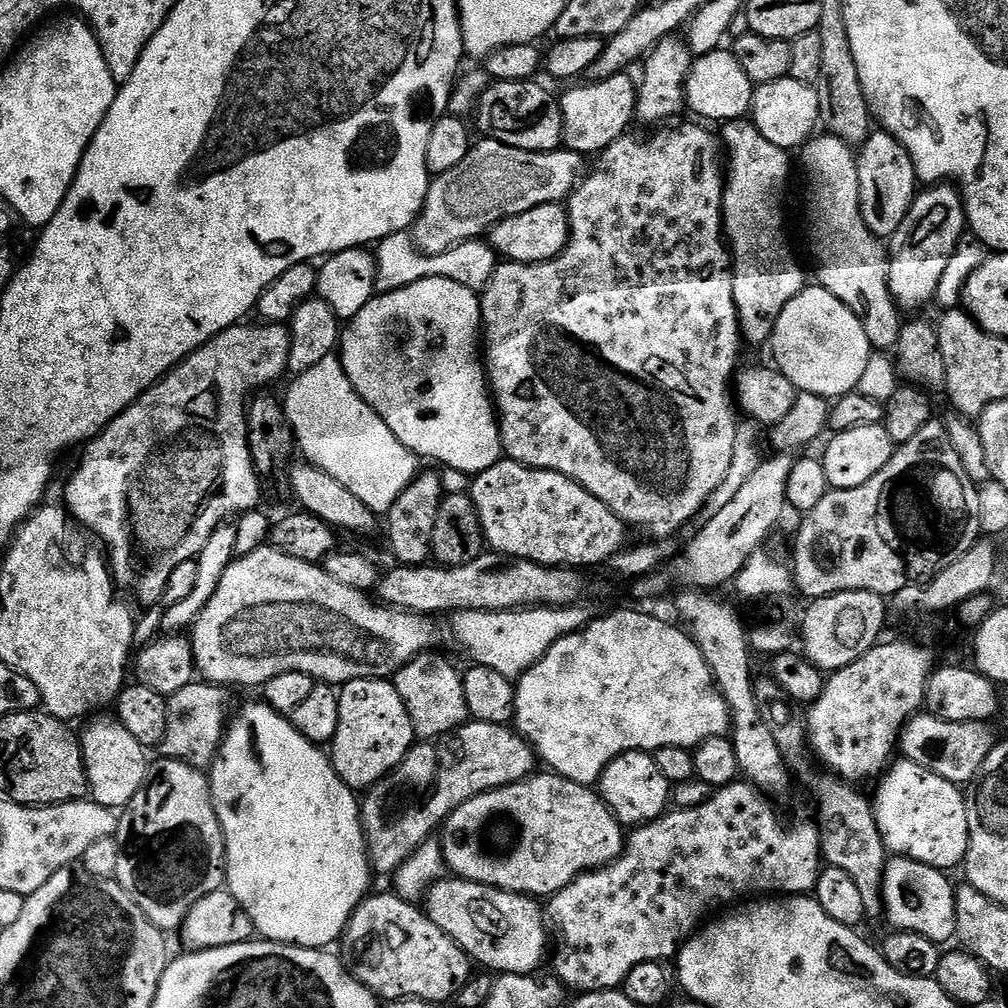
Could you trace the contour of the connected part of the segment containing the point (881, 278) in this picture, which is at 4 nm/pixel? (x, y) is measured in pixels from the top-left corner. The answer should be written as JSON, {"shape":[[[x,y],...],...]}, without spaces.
{"shape":[[[831,134],[813,135],[812,139],[807,144],[803,145],[799,149],[798,155],[800,155],[800,164],[798,160],[798,168],[804,171],[804,180],[808,183],[808,189],[804,192],[804,216],[808,219],[808,248],[812,251],[812,260],[816,263],[816,276],[818,279],[819,287],[830,290],[830,294],[834,294],[834,298],[838,298],[838,302],[845,304],[852,313],[862,322],[862,326],[866,330],[866,338],[870,338],[873,349],[876,350],[892,350],[895,349],[896,343],[898,342],[899,332],[902,325],[901,309],[896,303],[896,299],[892,297],[892,291],[888,285],[888,252],[882,245],[881,237],[875,236],[871,230],[866,226],[866,222],[862,218],[860,213],[860,199],[858,198],[858,170],[856,169],[856,158],[857,153],[853,151],[849,145],[845,144],[844,141],[839,140],[836,136]]]}

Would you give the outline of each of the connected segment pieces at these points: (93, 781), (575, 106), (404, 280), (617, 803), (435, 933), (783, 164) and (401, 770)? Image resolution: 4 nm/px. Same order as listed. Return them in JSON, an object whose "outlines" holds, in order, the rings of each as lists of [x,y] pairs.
{"outlines":[[[[98,716],[91,719],[85,732],[82,732],[80,736],[88,778],[89,795],[98,805],[106,806],[113,810],[122,810],[133,800],[134,794],[144,784],[145,774],[148,772],[148,758],[146,758],[148,754],[138,740],[120,724],[119,719],[112,716],[110,718],[102,717]]],[[[619,72],[605,80],[580,82],[584,84],[577,83],[572,86],[577,88],[572,88],[565,96],[559,97],[564,135],[562,144],[567,151],[578,152],[584,158],[588,158],[588,155],[591,157],[593,154],[604,152],[610,142],[614,142],[631,129],[628,127],[636,120],[638,84],[630,77],[628,72]]],[[[395,232],[385,240],[379,241],[375,245],[374,255],[376,258],[376,286],[380,290],[405,288],[407,284],[425,280],[427,276],[450,278],[467,288],[483,290],[487,286],[489,278],[494,274],[498,263],[496,249],[483,239],[477,238],[468,240],[464,244],[455,244],[453,248],[437,256],[425,256],[412,243],[408,232]]],[[[627,752],[610,762],[598,781],[598,795],[622,826],[639,826],[654,822],[669,811],[668,799],[674,792],[673,785],[658,770],[655,755],[647,752]]],[[[369,895],[352,915],[342,937],[342,959],[348,973],[381,1001],[425,1000],[434,1006],[455,1001],[458,990],[474,975],[474,962],[430,922],[423,907],[401,896]]],[[[747,119],[730,120],[723,125],[722,148],[726,153],[726,179],[724,181],[724,235],[730,245],[730,255],[734,261],[732,281],[734,282],[734,302],[736,315],[740,317],[740,331],[743,339],[752,344],[767,345],[772,338],[778,314],[806,287],[804,272],[788,245],[784,233],[784,195],[788,192],[788,179],[794,172],[794,164],[788,161],[789,153],[766,142],[760,131]]],[[[469,719],[467,724],[463,724],[454,732],[449,732],[447,736],[441,736],[438,740],[430,740],[427,742],[413,743],[412,749],[406,754],[406,758],[402,758],[402,762],[388,776],[383,776],[379,782],[373,784],[371,788],[363,793],[362,803],[360,806],[360,821],[364,823],[364,837],[368,843],[368,859],[372,862],[372,867],[377,873],[388,872],[394,874],[406,863],[409,858],[414,855],[419,848],[433,839],[432,831],[439,829],[447,820],[448,816],[458,810],[458,806],[462,806],[462,802],[470,802],[470,798],[474,798],[483,792],[490,790],[498,790],[502,786],[510,786],[519,780],[526,780],[529,776],[537,771],[538,757],[536,751],[533,750],[531,744],[516,731],[515,727],[507,724],[491,724],[490,722],[482,722],[481,720]]]]}

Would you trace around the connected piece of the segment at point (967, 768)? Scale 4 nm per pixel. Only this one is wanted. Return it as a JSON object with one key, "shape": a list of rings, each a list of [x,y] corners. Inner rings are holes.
{"shape":[[[924,710],[905,722],[904,729],[900,731],[898,752],[903,759],[922,766],[922,770],[930,770],[938,774],[938,778],[946,778],[946,782],[968,786],[982,770],[982,762],[990,750],[998,743],[992,727],[988,722],[946,722]]]}

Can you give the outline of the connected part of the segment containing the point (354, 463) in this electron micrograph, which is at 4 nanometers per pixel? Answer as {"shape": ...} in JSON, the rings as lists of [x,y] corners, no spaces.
{"shape":[[[335,355],[322,358],[318,366],[299,373],[293,380],[296,381],[289,386],[288,397],[283,397],[282,403],[288,421],[292,424],[292,434],[296,438],[299,451],[304,451],[303,459],[315,468],[326,470],[330,478],[342,482],[346,490],[351,490],[360,501],[366,502],[371,512],[389,512],[394,502],[398,501],[398,496],[417,477],[418,458],[409,448],[402,446],[402,442],[398,442],[390,426],[386,426],[386,422],[382,422],[375,410],[356,393],[343,364]]]}

